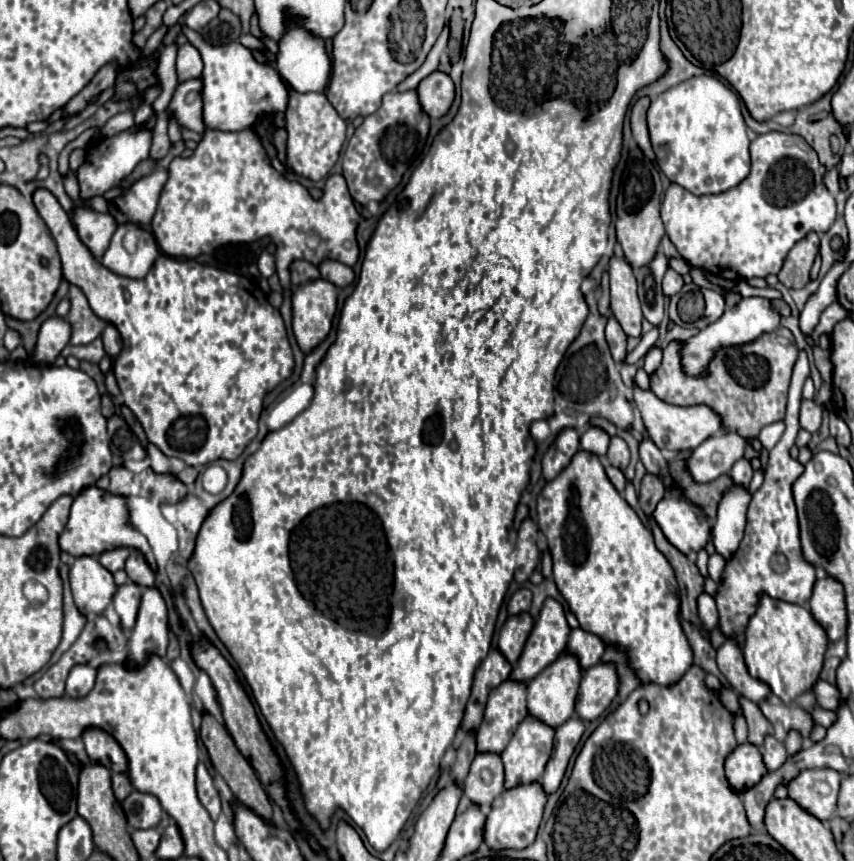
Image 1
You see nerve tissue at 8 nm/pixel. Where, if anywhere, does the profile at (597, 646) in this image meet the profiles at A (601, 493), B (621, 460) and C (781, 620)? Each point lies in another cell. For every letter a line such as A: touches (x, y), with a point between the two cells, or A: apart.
A: touches (593, 634)
B: apart
C: apart

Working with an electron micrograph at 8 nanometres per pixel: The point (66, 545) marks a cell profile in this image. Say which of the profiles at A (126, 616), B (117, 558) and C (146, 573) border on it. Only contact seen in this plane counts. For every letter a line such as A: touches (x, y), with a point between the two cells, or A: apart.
A: apart
B: touches (114, 548)
C: touches (145, 557)

